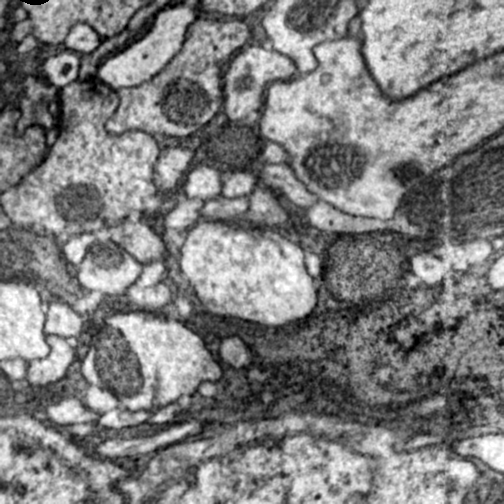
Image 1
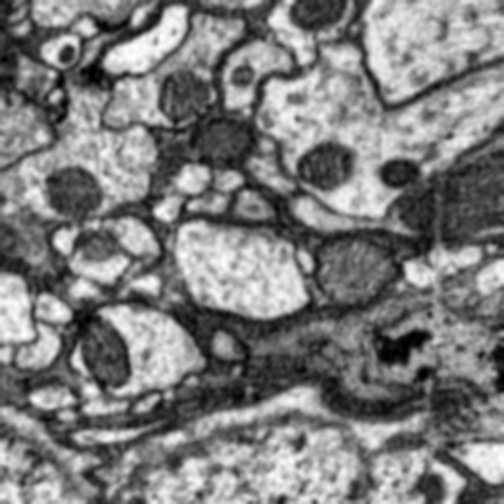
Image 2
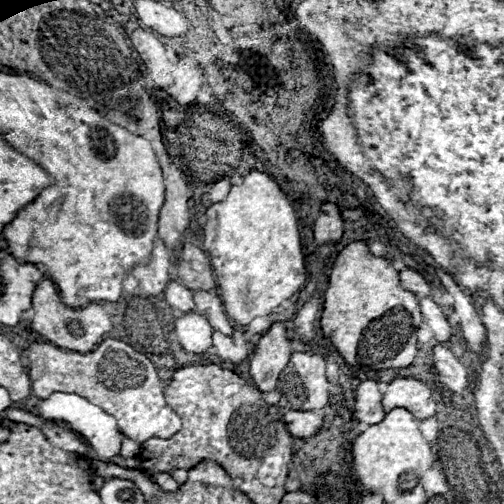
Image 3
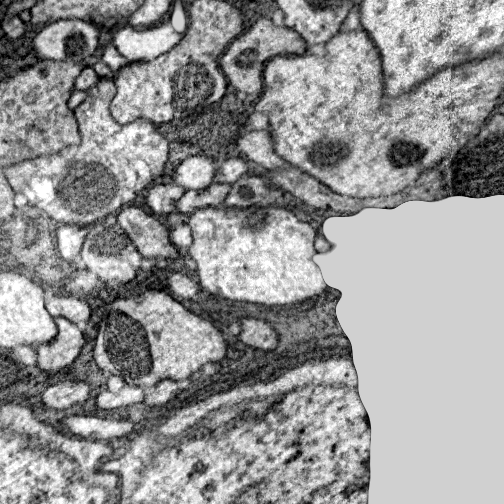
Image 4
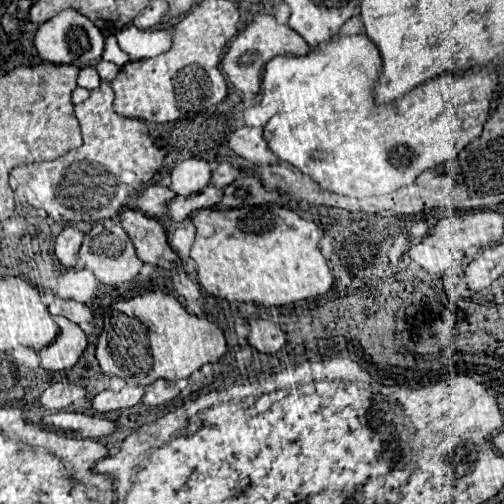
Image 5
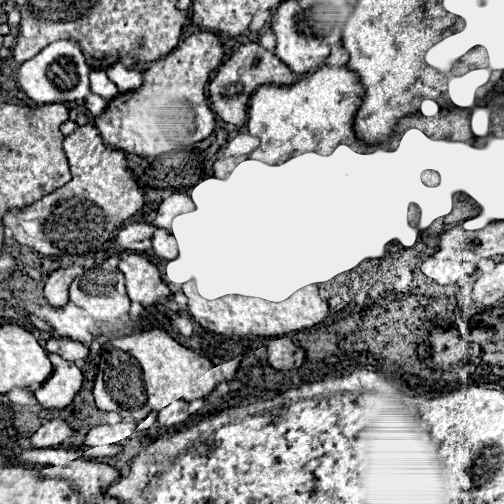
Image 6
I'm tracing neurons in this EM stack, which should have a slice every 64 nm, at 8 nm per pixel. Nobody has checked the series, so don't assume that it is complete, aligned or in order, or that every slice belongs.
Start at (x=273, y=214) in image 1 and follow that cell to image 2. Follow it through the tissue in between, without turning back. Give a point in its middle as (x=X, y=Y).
(x=249, y=205)

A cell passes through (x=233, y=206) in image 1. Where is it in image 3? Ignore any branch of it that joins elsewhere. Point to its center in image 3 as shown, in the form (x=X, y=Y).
(x=208, y=304)

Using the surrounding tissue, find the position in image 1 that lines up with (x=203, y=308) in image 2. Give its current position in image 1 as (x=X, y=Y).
(x=215, y=315)

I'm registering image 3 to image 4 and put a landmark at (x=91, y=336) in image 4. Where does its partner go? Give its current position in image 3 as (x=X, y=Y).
(x=389, y=371)

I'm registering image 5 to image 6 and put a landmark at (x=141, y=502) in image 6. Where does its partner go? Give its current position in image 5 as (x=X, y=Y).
(x=122, y=480)

